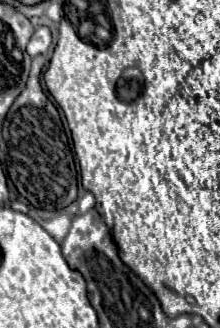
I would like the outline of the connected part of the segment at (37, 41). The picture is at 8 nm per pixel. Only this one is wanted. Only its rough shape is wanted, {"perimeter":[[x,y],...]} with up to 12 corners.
{"perimeter":[[49,27],[35,29],[27,53],[31,57],[47,53],[51,45]]}

